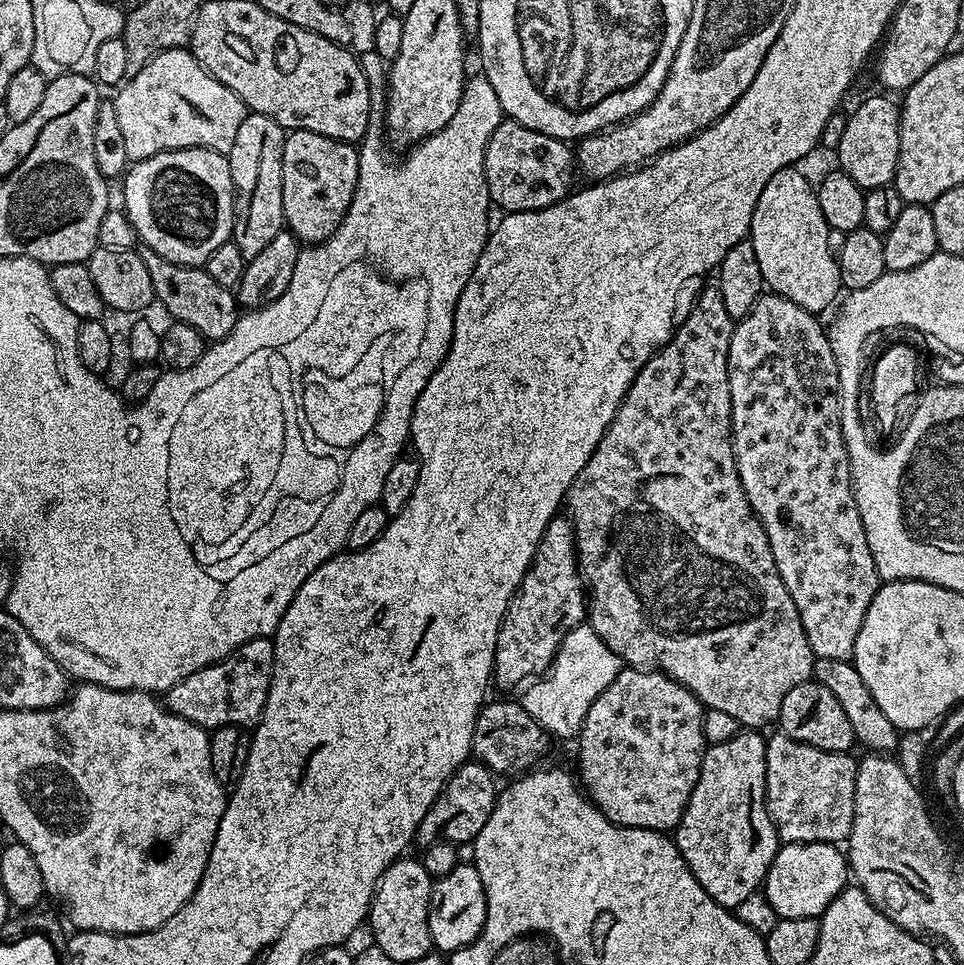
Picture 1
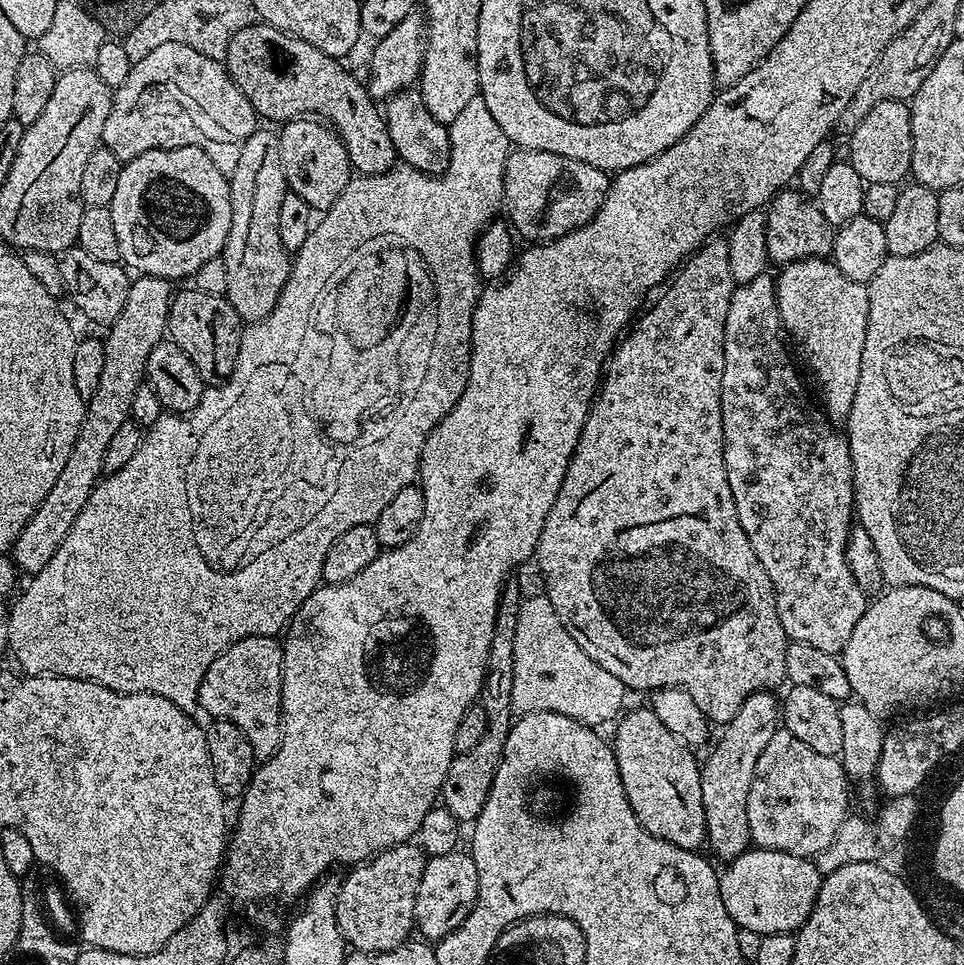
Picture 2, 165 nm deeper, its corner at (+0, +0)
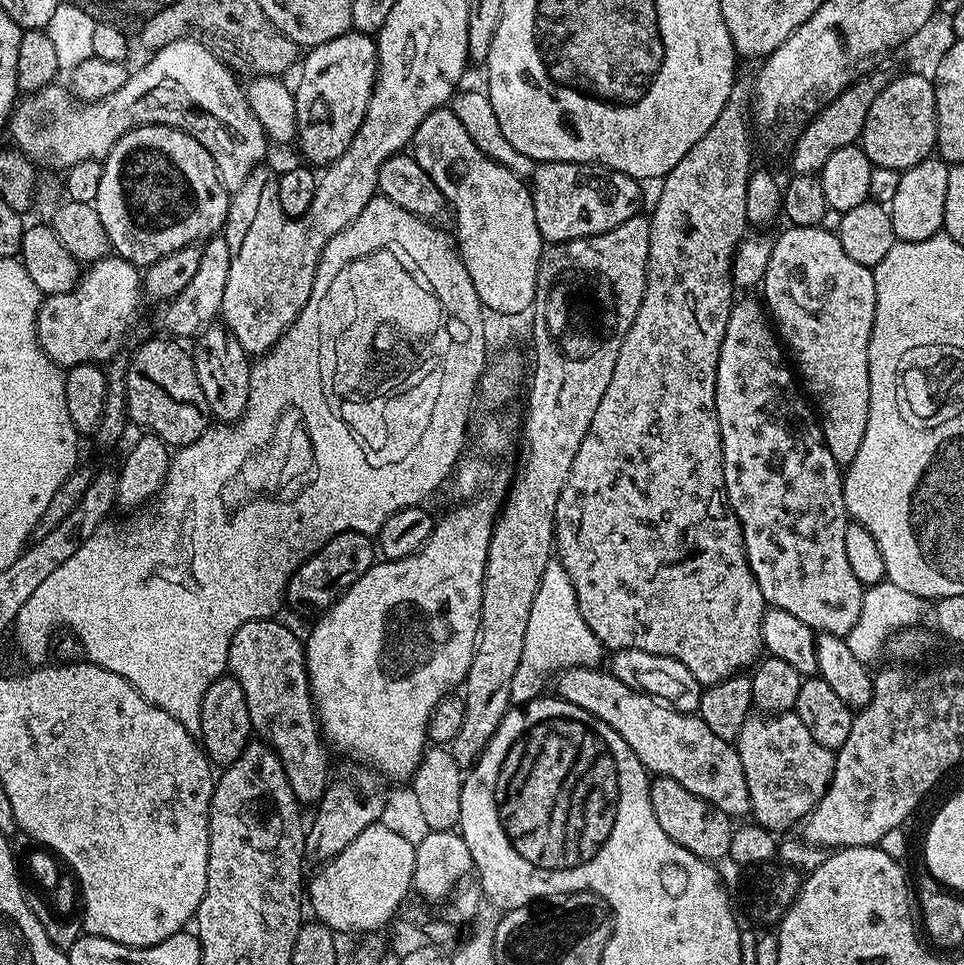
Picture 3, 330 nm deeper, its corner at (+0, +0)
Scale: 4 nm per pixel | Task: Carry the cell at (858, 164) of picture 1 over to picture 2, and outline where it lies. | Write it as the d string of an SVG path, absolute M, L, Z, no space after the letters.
M883 100L878 102L866 114L866 118L862 118L862 122L858 122L858 126L850 134L852 140L848 144L848 153L846 159L849 164L854 166L854 170L858 170L858 174L864 179L865 184L873 184L874 182L890 182L891 184L900 184L903 176L906 177L912 170L912 135L910 134L910 114L911 107L902 100Z

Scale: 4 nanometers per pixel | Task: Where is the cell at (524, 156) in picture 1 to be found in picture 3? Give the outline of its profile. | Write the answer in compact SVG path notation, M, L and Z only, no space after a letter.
M546 160L537 163L530 177L530 187L538 230L541 232L542 240L549 245L587 236L597 236L606 230L614 230L614 226L622 226L622 222L634 218L641 211L641 181L616 172L613 168L601 168L599 164L571 164L570 162Z

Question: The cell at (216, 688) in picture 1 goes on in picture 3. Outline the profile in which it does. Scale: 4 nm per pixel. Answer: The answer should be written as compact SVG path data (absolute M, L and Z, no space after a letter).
M276 618L251 620L240 627L230 642L227 671L236 679L238 686L242 686L242 694L246 694L246 710L250 710L253 733L278 754L290 782L290 790L294 790L294 798L302 806L315 806L328 788L329 749L320 731L320 722L316 718L316 709L312 703L308 667L304 661L304 640L296 637L286 625L279 624L278 621Z

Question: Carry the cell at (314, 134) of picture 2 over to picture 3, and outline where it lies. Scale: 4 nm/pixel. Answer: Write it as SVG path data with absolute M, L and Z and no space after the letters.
M355 30L342 34L338 38L330 38L330 42L322 42L316 48L311 49L307 53L308 57L303 57L302 67L299 69L300 81L294 84L294 95L296 100L296 136L295 143L300 143L300 152L305 156L307 163L312 166L316 164L332 164L341 159L346 150L346 146L350 146L350 142L354 138L354 134L358 130L358 126L362 126L364 121L364 115L366 114L366 106L370 102L370 94L372 93L372 87L376 85L376 41L367 32L357 32Z

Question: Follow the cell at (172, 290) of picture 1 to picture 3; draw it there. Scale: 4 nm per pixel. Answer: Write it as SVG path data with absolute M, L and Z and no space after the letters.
M216 326L205 331L200 337L200 345L193 347L195 374L201 383L202 394L206 395L209 413L221 423L235 423L244 414L249 400L249 378L251 359L249 353L231 336Z

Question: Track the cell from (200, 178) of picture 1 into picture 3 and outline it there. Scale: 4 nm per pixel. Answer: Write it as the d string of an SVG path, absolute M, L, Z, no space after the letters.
M144 124L140 128L132 128L129 130L112 147L110 154L104 157L102 163L104 166L102 170L102 182L98 185L98 198L96 199L95 205L98 210L98 218L102 218L102 226L106 226L106 234L112 243L112 252L122 257L123 260L129 260L130 263L137 266L147 266L158 262L158 258L162 258L166 254L174 254L174 250L184 248L187 244L207 241L225 227L230 193L222 186L222 182L218 178L218 170L214 166L214 158L210 158L206 146L202 146L190 134L186 134L177 128L162 126L161 124Z

